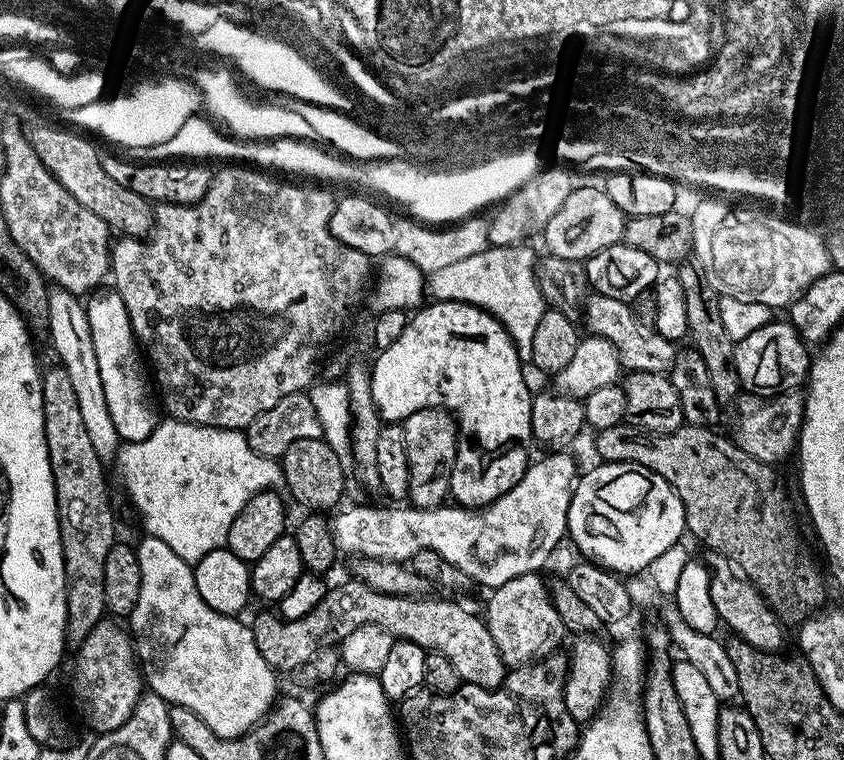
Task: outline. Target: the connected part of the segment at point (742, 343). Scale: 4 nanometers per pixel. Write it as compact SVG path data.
M773 322L762 326L762 330L754 330L754 334L735 341L734 366L738 370L740 387L745 393L754 396L776 396L780 392L797 391L807 381L810 371L810 348L797 334L796 327L790 322Z

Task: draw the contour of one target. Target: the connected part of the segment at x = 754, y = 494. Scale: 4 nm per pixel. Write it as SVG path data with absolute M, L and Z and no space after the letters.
M621 422L596 432L594 438L601 461L641 464L654 470L654 474L662 474L662 478L670 482L682 502L687 531L693 532L705 544L705 549L721 552L727 560L731 560L764 595L764 601L776 611L785 625L799 626L813 615L814 610L825 607L824 580L815 562L808 557L808 548L792 521L792 512L788 509L788 492L776 473L779 471L773 465L758 462L758 458L750 458L750 454L743 452L729 437L727 440L719 436L712 428L685 426L677 432L653 434Z

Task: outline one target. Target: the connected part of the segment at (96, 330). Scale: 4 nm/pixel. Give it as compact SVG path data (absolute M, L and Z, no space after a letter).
M115 290L103 292L96 294L101 296L93 295L91 297L93 300L89 299L86 304L90 322L90 338L94 338L94 354L98 358L98 374L102 374L102 390L106 390L106 406L110 410L110 418L114 418L114 430L118 430L121 441L137 444L140 440L150 438L150 434L156 429L158 423L156 408L152 405L153 389L150 387L150 372L142 359L142 349L132 332L132 323L126 314L126 306L122 298Z

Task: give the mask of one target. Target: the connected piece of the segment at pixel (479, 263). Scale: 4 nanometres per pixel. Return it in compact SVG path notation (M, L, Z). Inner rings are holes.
M516 244L514 247L489 246L478 254L429 273L428 292L435 301L462 301L463 304L474 305L490 313L507 330L508 336L515 342L521 363L526 364L533 356L531 343L535 327L542 314L548 311L536 280L537 261L538 253L530 244Z

